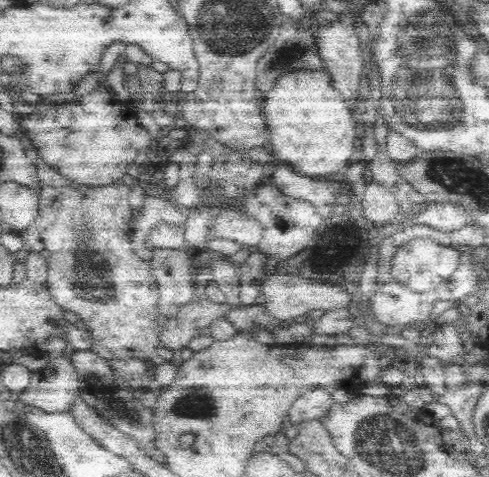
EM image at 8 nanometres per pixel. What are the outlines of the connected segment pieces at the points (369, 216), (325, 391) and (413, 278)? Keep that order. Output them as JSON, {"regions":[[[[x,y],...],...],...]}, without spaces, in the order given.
{"regions":[[[[373,181],[366,185],[366,191],[359,198],[363,216],[374,228],[394,223],[400,219],[399,207],[392,189],[386,189]]],[[[312,387],[305,390],[297,398],[288,412],[288,417],[293,425],[308,419],[320,419],[334,406],[333,391],[327,387]]],[[[414,238],[397,249],[392,273],[403,285],[424,290],[452,276],[458,259],[458,248],[442,246],[432,238]]]]}

